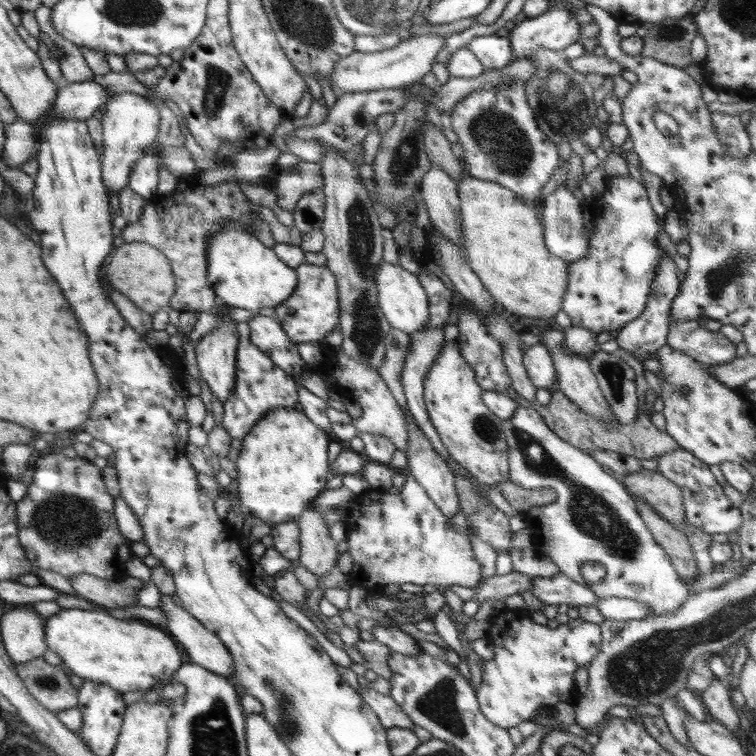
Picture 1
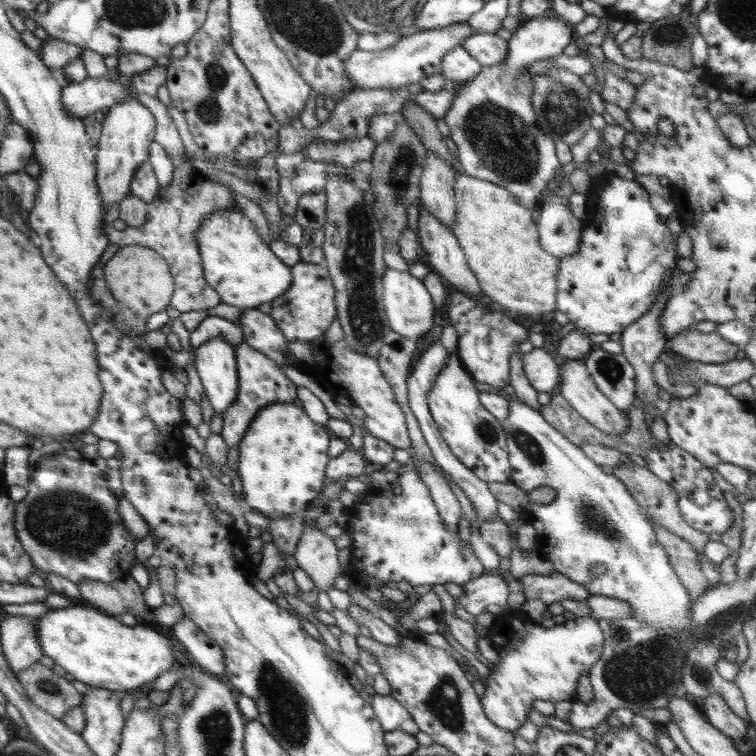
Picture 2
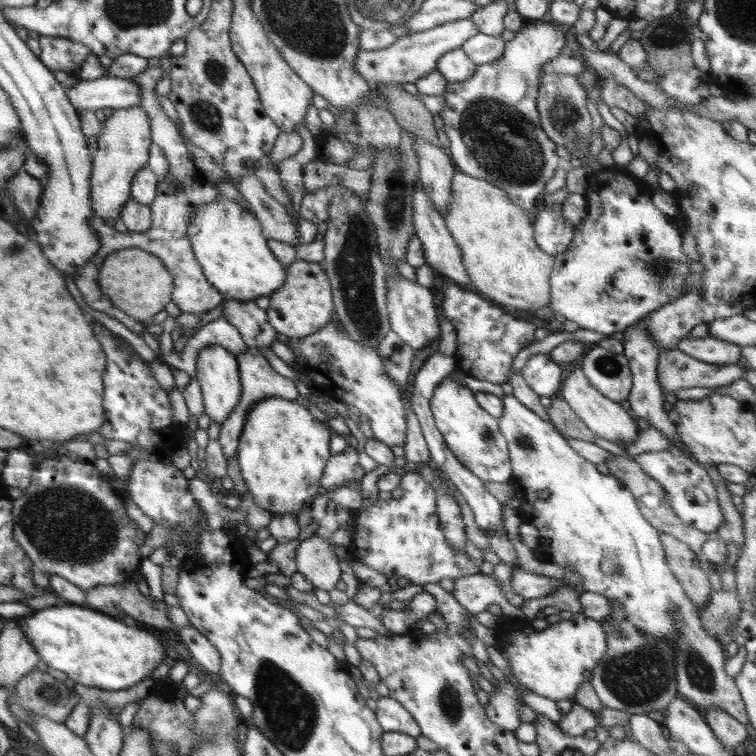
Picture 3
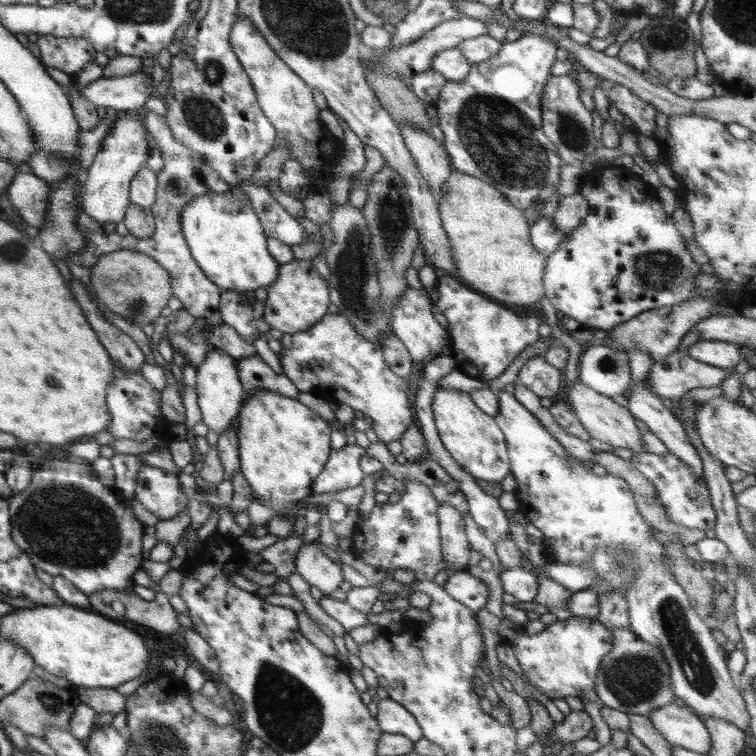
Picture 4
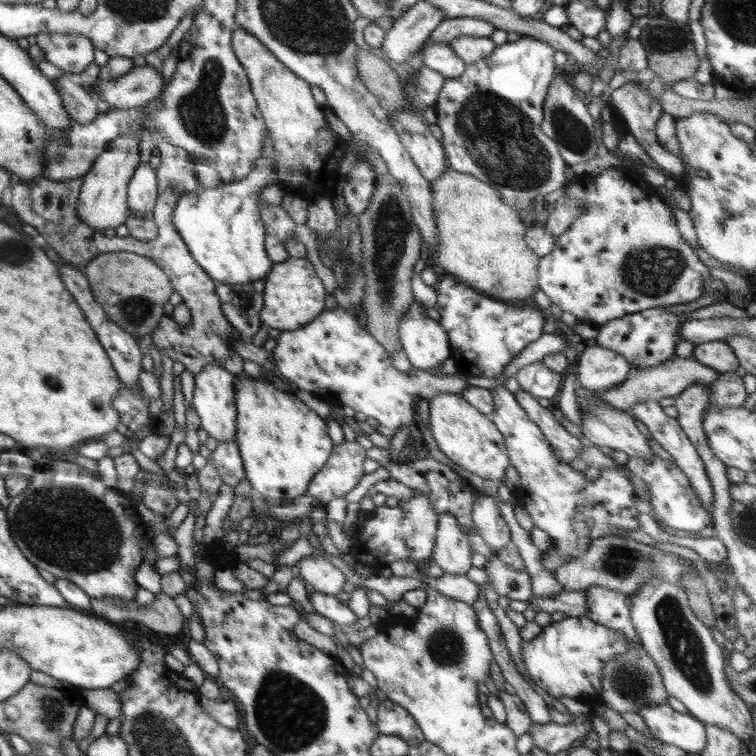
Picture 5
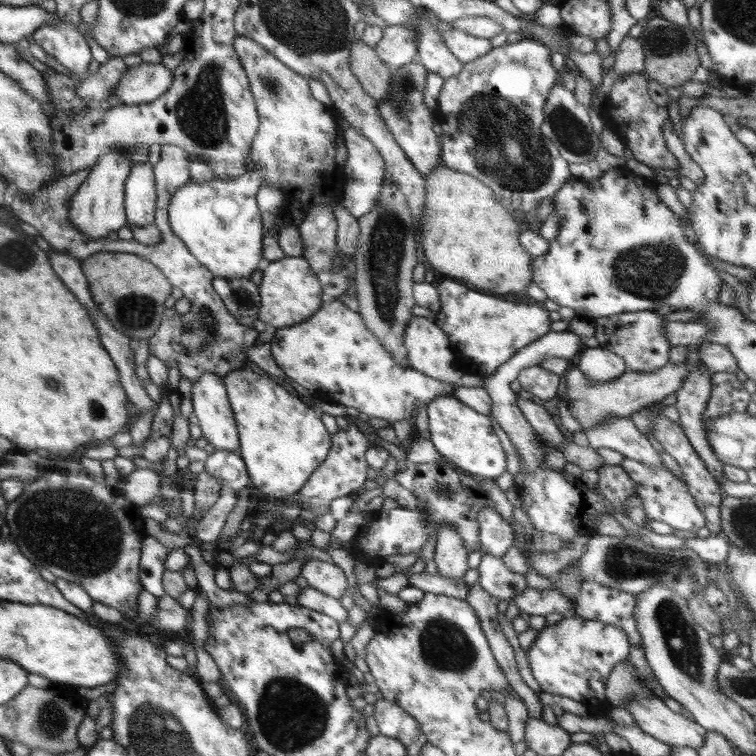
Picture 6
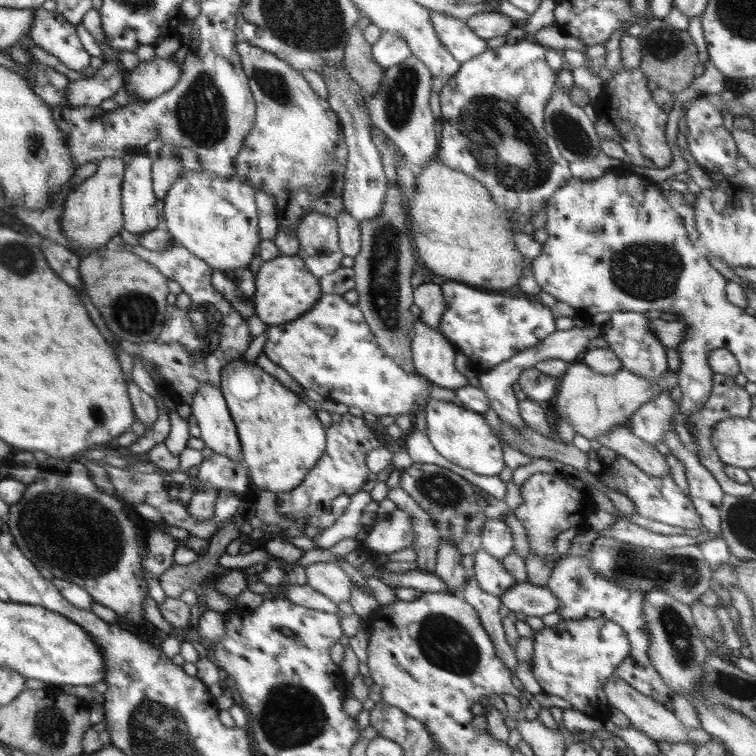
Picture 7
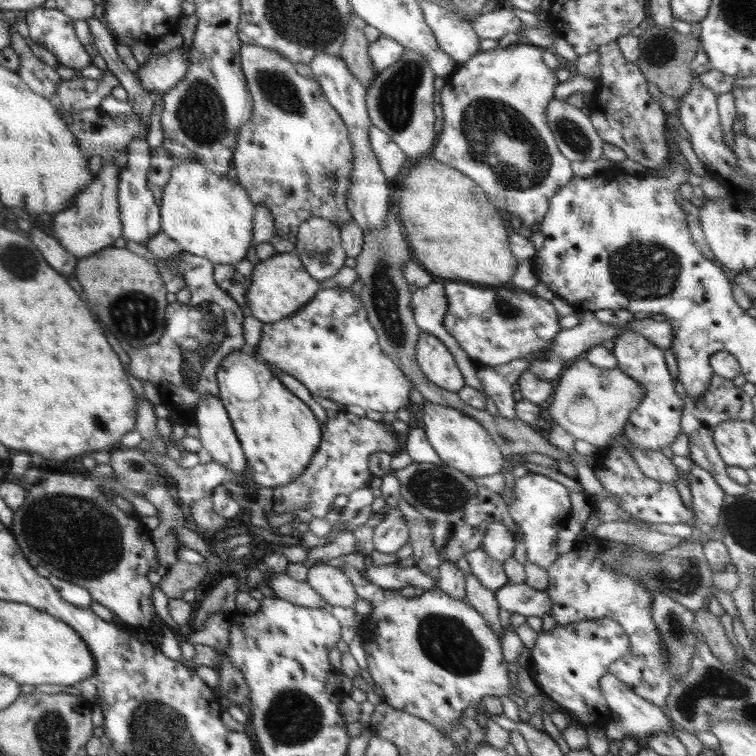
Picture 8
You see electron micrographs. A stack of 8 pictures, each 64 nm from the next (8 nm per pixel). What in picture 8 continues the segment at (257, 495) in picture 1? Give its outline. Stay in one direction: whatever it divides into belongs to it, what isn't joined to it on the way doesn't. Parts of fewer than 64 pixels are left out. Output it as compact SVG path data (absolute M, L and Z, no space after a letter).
M248 349L226 355L216 370L219 394L246 457L246 470L260 486L278 488L294 482L322 442L321 421Z

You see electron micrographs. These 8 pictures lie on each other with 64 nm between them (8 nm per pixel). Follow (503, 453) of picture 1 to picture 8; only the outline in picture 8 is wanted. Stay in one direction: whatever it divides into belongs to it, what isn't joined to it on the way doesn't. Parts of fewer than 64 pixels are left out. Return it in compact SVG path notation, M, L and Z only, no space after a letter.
M425 401L422 422L424 422L426 439L430 441L438 457L444 461L444 464L462 471L466 476L485 477L503 471L503 467L506 466L506 458L488 431L469 414L461 413L450 406Z

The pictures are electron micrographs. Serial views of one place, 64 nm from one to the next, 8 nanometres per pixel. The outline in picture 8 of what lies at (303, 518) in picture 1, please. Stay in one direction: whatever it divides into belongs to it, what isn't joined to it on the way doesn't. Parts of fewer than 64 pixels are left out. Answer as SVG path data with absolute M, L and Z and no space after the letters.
M316 563L309 568L305 582L314 588L330 607L336 605L354 608L358 596L350 578L339 568Z

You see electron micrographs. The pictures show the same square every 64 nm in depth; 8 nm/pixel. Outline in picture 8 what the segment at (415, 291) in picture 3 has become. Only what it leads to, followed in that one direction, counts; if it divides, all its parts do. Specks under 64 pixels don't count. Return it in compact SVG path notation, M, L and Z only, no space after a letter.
M420 331L416 343L416 362L426 378L443 389L458 392L466 386L454 355L438 337L428 331Z

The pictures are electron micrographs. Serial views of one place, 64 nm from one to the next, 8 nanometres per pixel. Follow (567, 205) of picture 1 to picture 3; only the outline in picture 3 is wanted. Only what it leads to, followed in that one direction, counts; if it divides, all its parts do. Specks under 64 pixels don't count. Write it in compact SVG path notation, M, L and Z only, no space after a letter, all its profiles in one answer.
M556 206L554 209L542 207L538 218L533 222L536 244L553 257L568 250L577 228L564 219L560 210L561 206Z

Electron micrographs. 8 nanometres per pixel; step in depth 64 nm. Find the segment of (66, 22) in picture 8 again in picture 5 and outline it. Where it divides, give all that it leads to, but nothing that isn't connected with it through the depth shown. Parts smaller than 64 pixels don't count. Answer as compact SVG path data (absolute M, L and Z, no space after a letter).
M40 32L36 39L44 52L45 61L58 67L64 74L80 74L94 63L92 42L80 34Z

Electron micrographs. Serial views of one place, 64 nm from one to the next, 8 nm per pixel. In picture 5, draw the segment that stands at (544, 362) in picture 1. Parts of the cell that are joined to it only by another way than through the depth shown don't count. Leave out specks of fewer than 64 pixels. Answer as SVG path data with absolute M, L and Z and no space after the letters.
M542 361L524 365L515 377L521 388L535 397L551 400L562 388L562 374L548 368Z

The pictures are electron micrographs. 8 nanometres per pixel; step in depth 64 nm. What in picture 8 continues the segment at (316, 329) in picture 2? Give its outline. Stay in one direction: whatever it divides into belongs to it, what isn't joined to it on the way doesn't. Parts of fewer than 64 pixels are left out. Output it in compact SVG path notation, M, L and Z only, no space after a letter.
M294 252L277 253L253 266L250 276L250 288L246 290L246 300L249 314L263 323L274 323L282 318L292 317L298 313L314 294L322 288L322 282L316 280L306 272L300 257Z

